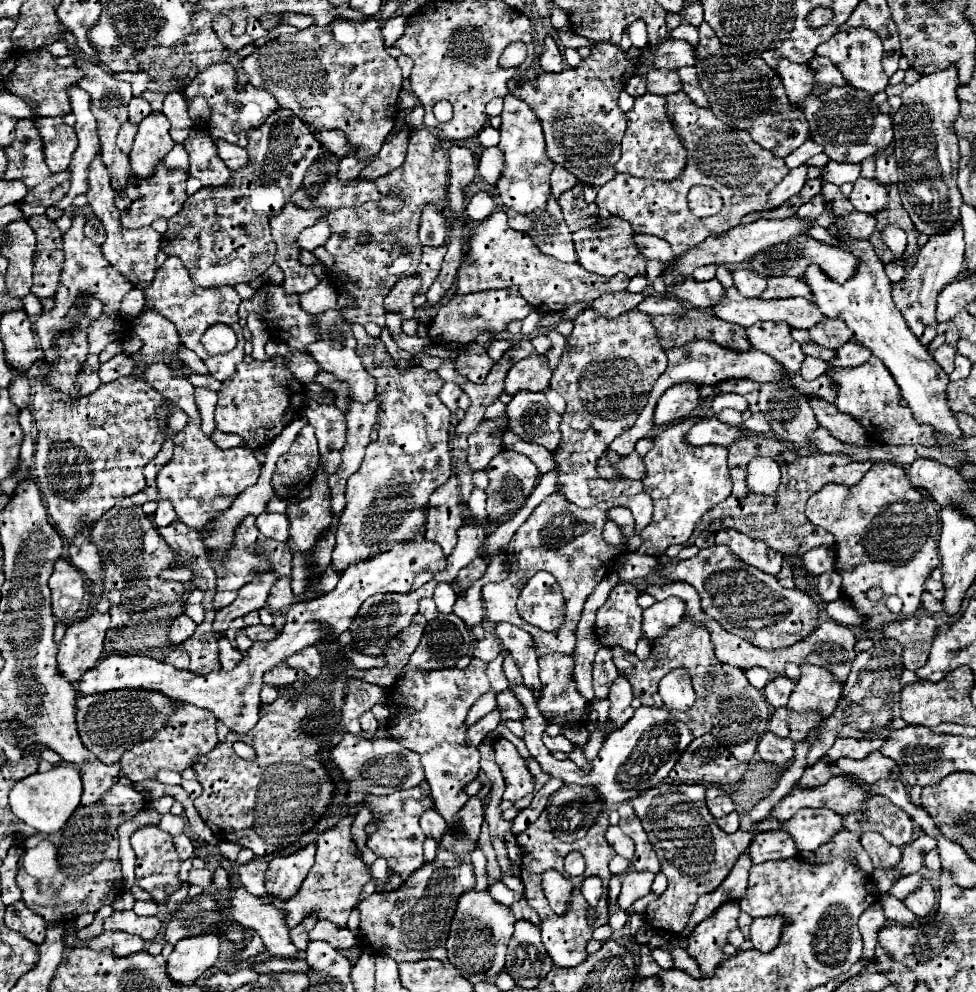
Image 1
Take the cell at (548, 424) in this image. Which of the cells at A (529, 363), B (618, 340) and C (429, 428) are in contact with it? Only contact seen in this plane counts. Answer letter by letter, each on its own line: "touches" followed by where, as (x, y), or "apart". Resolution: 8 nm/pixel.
A: touches (527, 390)
B: touches (560, 434)
C: apart

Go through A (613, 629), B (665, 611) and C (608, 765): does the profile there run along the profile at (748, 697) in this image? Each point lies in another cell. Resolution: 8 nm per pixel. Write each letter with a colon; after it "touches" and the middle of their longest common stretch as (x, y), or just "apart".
A: touches (622, 648)
B: touches (669, 628)
C: touches (686, 725)

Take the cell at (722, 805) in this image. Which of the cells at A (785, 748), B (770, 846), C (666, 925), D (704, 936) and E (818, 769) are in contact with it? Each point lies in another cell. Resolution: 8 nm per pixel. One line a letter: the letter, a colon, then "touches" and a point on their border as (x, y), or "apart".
A: apart
B: apart
C: touches (707, 805)
D: apart
E: apart

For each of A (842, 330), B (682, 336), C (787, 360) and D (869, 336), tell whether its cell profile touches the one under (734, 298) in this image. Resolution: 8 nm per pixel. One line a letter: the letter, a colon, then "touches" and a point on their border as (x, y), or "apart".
A: touches (817, 323)
B: touches (726, 319)
C: touches (771, 321)
D: touches (819, 309)

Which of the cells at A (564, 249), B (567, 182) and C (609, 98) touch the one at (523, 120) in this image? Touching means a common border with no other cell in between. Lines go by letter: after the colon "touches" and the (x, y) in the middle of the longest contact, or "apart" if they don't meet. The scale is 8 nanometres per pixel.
A: touches (529, 212)
B: touches (549, 180)
C: touches (539, 121)

